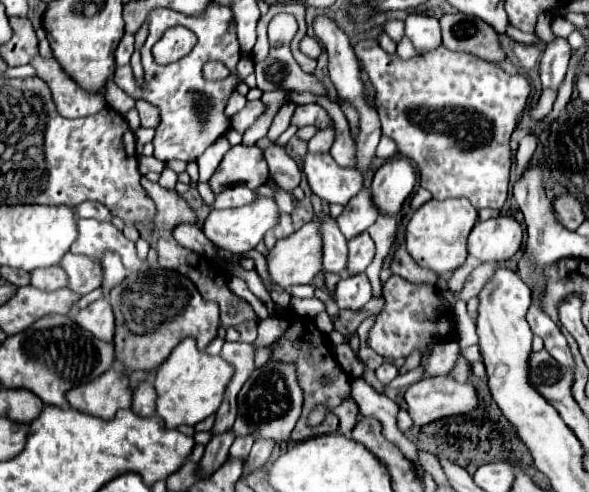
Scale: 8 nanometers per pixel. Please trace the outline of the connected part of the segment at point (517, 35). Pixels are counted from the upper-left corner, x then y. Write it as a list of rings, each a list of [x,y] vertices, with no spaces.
[[[509,27],[507,35],[511,39],[515,39],[515,41],[519,41],[519,43],[525,43],[525,45],[537,45],[537,43],[541,43],[541,39],[537,37],[537,33],[521,33],[515,27]]]

